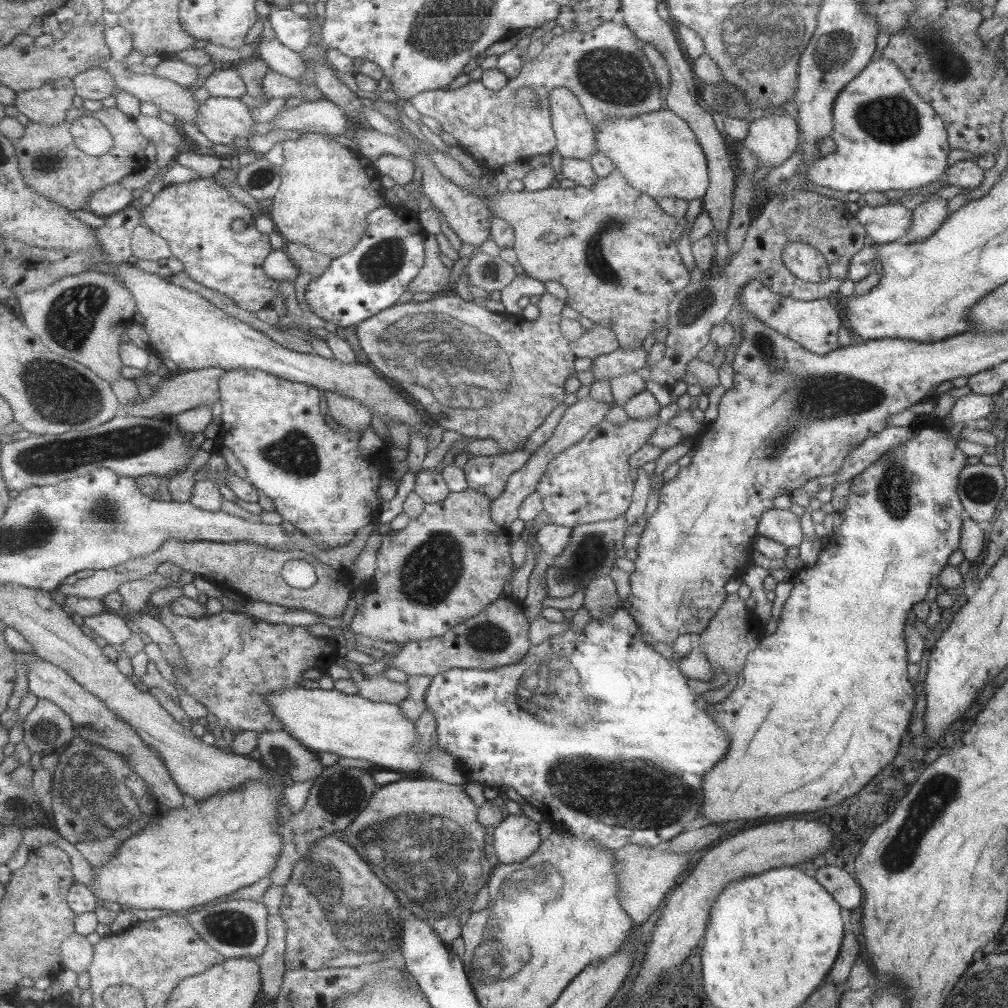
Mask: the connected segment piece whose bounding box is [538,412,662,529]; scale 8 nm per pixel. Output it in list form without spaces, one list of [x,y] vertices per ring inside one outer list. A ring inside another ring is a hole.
[[[659,412],[644,421],[630,419],[622,426],[604,420],[584,436],[584,441],[559,454],[549,466],[538,489],[544,496],[544,508],[553,523],[575,529],[584,523],[625,514],[635,490],[628,466],[629,456],[646,444],[654,428],[661,424]]]

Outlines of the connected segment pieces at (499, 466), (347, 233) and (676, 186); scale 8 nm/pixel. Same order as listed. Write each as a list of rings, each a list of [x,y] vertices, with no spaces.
[[[522,448],[498,456],[474,456],[465,466],[471,488],[496,501],[506,493],[510,477],[524,468],[536,451]]]
[[[312,131],[302,132],[298,140],[284,142],[284,161],[283,183],[278,196],[273,199],[271,212],[276,228],[289,243],[299,242],[304,246],[311,246],[313,250],[334,259],[352,252],[369,232],[369,216],[388,204],[386,189],[382,184],[383,174],[375,166],[375,162],[361,151],[336,141],[332,135]]]
[[[660,109],[632,118],[607,115],[602,123],[593,124],[600,154],[608,157],[615,169],[638,190],[654,198],[674,197],[684,200],[702,199],[709,185],[708,159],[695,132],[675,112]]]

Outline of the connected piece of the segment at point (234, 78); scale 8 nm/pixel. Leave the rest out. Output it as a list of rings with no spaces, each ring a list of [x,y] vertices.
[[[237,64],[229,69],[214,71],[204,85],[212,97],[242,98],[249,92],[249,86],[241,77]]]

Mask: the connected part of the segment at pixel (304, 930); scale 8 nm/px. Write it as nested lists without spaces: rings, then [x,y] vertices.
[[[336,835],[322,838],[309,856],[294,870],[292,881],[286,885],[280,912],[288,925],[287,963],[289,969],[324,970],[332,967],[361,967],[367,964],[391,963],[407,968],[403,952],[405,910],[394,890],[390,890],[378,876],[371,862],[360,851]]]

